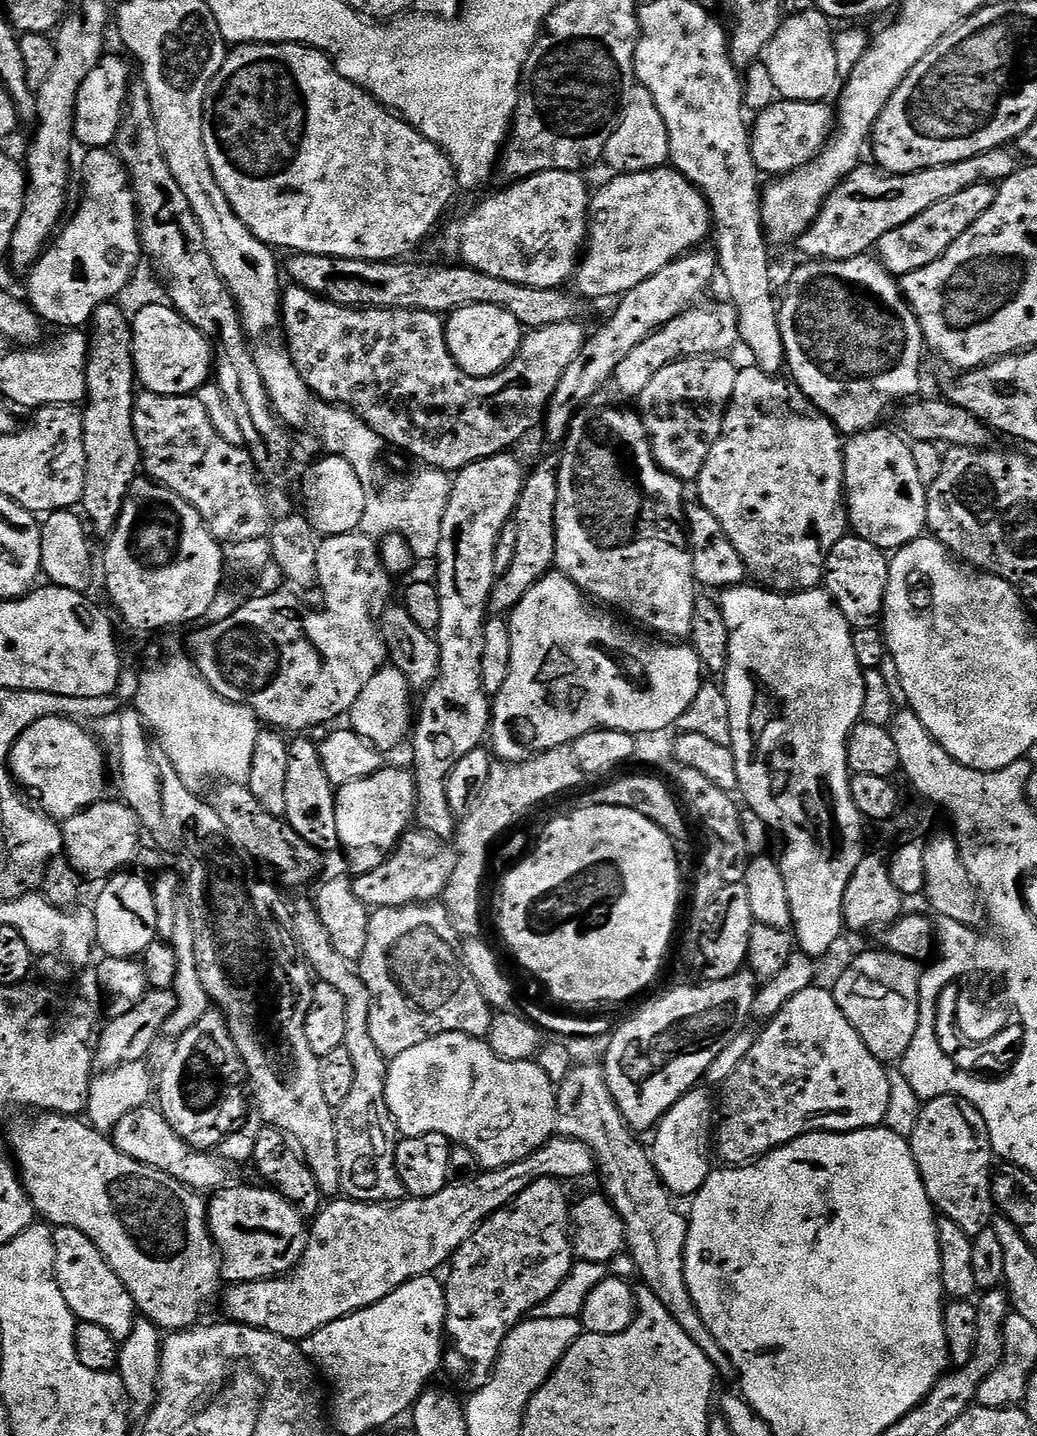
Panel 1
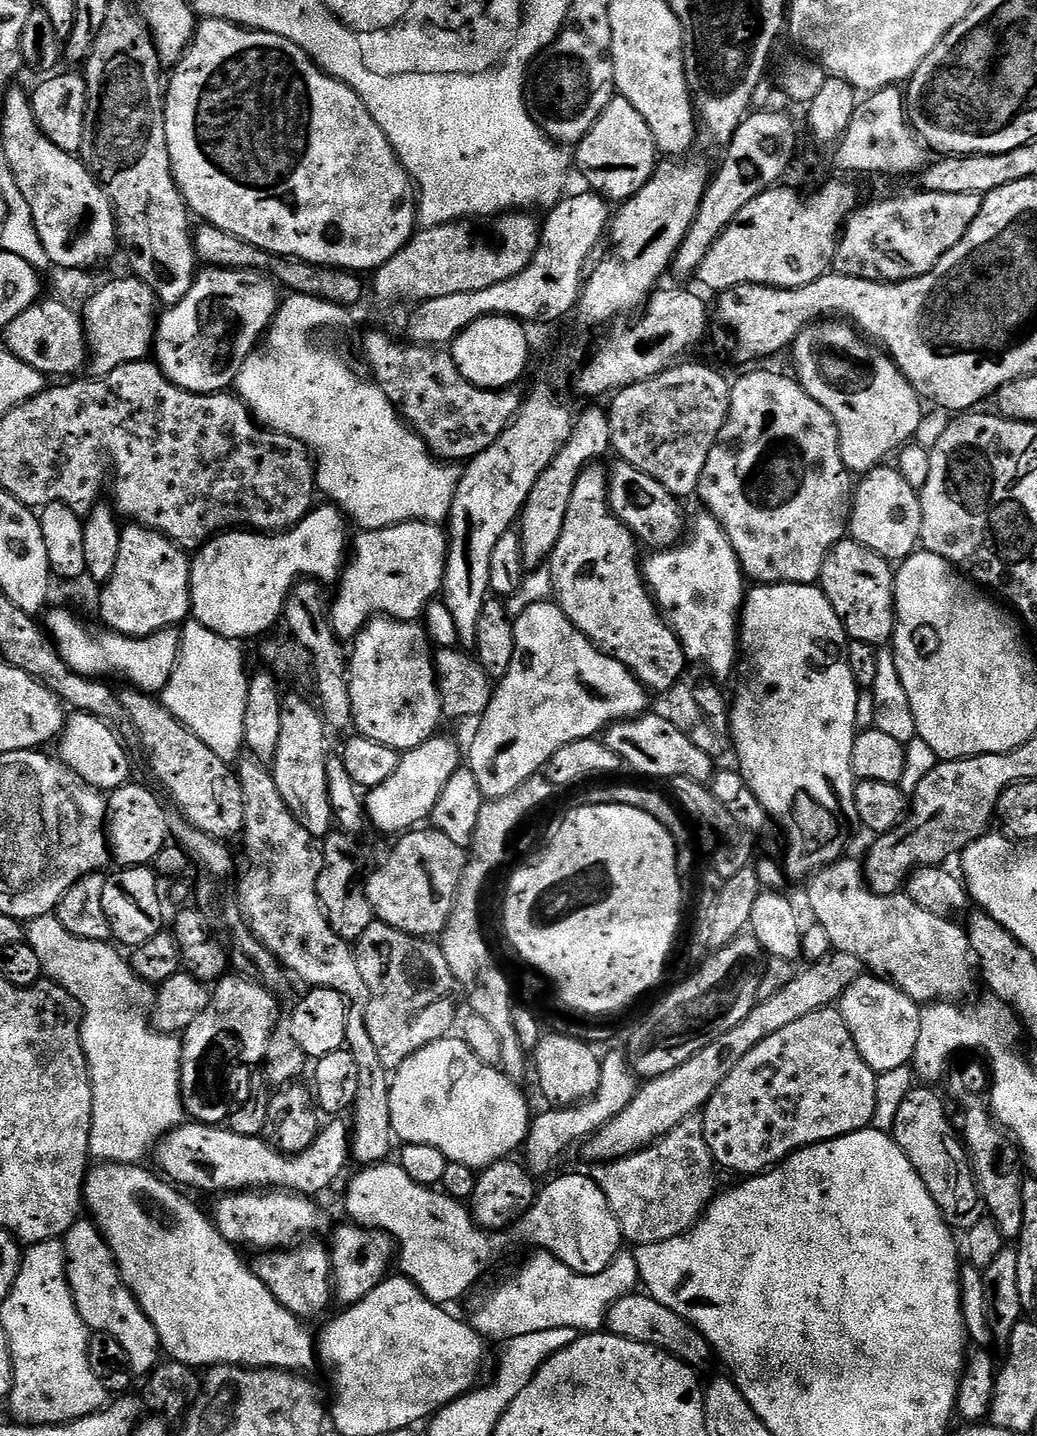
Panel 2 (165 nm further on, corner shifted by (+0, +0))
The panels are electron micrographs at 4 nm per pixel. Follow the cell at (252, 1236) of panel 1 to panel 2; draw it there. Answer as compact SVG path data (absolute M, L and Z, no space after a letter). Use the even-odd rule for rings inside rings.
M304 1242L299 1246L293 1246L287 1250L261 1251L257 1255L260 1257L256 1261L253 1259L250 1264L256 1276L262 1278L262 1282L266 1282L266 1290L270 1290L270 1294L274 1294L274 1298L278 1298L278 1302L282 1302L282 1306L286 1306L286 1310L290 1310L290 1314L300 1317L305 1322L318 1319L331 1304L334 1304L332 1261L329 1249L325 1245L323 1248L320 1244L312 1243L316 1242Z

